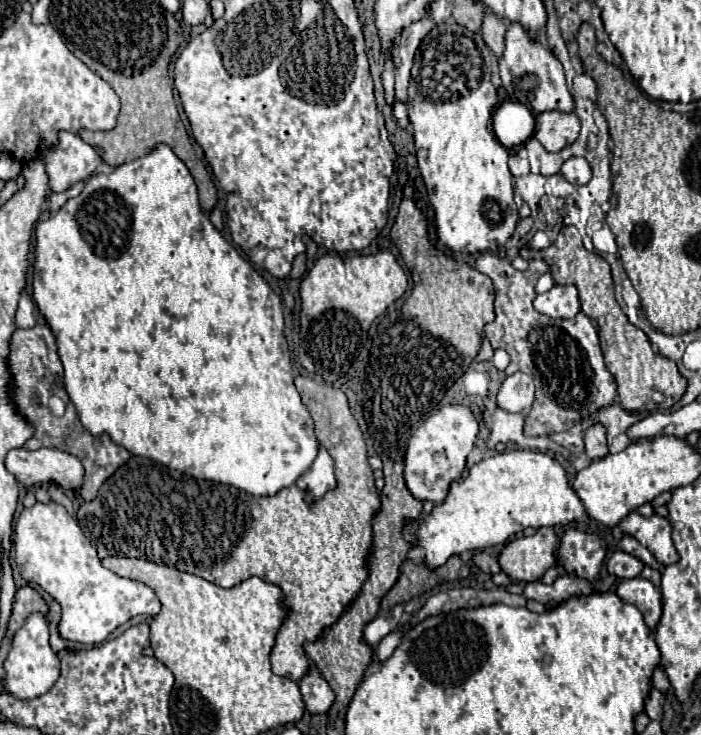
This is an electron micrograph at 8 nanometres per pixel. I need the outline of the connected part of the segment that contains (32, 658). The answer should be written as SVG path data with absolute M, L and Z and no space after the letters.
M31 612L23 622L23 626L15 632L3 668L5 668L5 678L1 680L1 684L5 692L25 694L27 700L37 696L35 686L41 686L41 694L45 694L55 684L55 680L59 678L59 660L49 646L49 630L47 630L45 616L41 612Z

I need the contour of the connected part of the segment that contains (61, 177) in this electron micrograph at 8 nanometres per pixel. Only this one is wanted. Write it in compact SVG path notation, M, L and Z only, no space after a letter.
M59 132L59 146L45 156L45 168L53 192L65 192L77 182L85 182L101 164L103 158L99 152L71 132Z

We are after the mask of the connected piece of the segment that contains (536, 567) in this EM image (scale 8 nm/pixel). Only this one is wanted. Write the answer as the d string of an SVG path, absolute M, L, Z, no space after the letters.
M539 528L529 538L513 540L499 556L501 570L515 580L539 580L551 566L557 564L559 538L553 528Z

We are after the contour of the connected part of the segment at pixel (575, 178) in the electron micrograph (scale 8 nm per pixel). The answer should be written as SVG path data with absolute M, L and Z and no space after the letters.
M569 158L561 166L561 176L565 176L571 184L587 184L593 174L585 158Z

